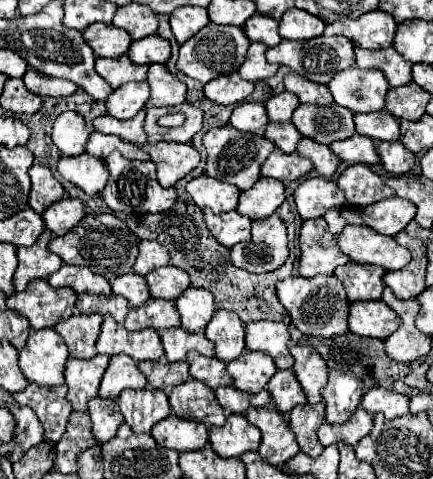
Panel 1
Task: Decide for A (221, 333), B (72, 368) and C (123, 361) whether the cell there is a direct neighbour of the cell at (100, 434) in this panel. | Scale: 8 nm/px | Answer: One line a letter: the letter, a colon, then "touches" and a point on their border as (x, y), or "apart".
A: apart
B: touches (88, 402)
C: touches (106, 398)

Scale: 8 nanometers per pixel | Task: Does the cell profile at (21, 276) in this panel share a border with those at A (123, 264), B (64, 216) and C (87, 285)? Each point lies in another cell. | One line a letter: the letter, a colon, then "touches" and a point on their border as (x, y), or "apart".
A: touches (54, 252)
B: touches (50, 231)
C: touches (54, 271)

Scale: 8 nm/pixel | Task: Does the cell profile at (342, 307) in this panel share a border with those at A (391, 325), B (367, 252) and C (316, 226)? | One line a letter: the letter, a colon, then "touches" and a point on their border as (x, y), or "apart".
A: touches (348, 316)
B: apart
C: touches (314, 276)

